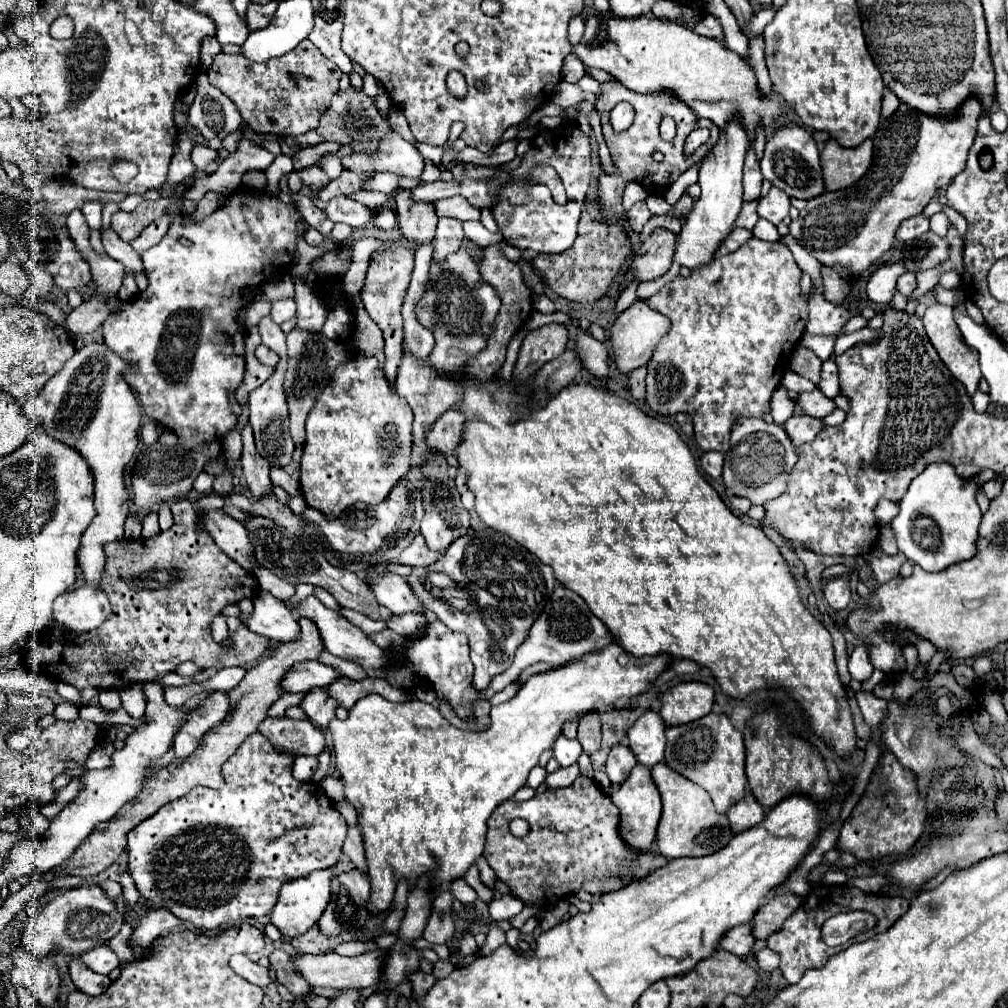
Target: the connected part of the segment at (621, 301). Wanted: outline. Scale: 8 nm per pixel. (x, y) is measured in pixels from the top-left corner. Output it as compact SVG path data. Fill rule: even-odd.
M637 282L631 283L620 295L616 302L615 311L619 315L625 309L629 308L633 302L637 299L636 291Z

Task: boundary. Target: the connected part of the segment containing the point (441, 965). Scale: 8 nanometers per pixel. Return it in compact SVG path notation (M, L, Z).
M439 959L433 966L433 975L436 979L443 979L447 977L453 970L455 966L450 962L450 960Z

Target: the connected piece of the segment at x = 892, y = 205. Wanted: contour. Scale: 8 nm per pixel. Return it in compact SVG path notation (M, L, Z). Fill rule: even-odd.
M969 96L965 104L961 104L959 112L953 118L939 118L939 116L925 116L915 108L909 108L905 102L897 108L897 112L885 120L881 120L879 130L873 136L873 164L867 170L869 176L859 180L855 186L827 192L807 202L807 208L799 212L799 218L791 222L789 234L803 244L805 250L813 250L815 258L821 264L831 266L841 276L859 276L867 270L877 258L881 258L891 244L895 242L895 232L901 220L917 216L929 204L929 200L937 194L937 190L953 180L967 162L967 152L973 146L977 120L983 116L983 106L977 96Z

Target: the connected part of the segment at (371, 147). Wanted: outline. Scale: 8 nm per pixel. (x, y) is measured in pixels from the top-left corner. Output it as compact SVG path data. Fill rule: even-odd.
M349 88L347 92L337 92L337 96L333 98L333 106L323 114L321 124L317 128L317 132L331 142L339 142L341 146L353 146L355 152L375 152L379 140L391 132L389 122L385 116L379 114L379 110L375 108L375 102L365 94L365 92L357 92L355 88Z

